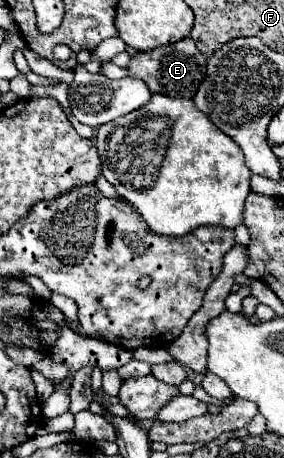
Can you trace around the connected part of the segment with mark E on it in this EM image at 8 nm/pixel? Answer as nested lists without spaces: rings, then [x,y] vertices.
[[[185,37],[167,47],[157,47],[153,51],[135,53],[131,57],[131,63],[127,69],[129,69],[131,77],[145,81],[147,87],[151,89],[151,93],[161,93],[161,95],[179,97],[179,99],[193,99],[205,77],[207,59],[195,47],[195,41],[191,37]]]

